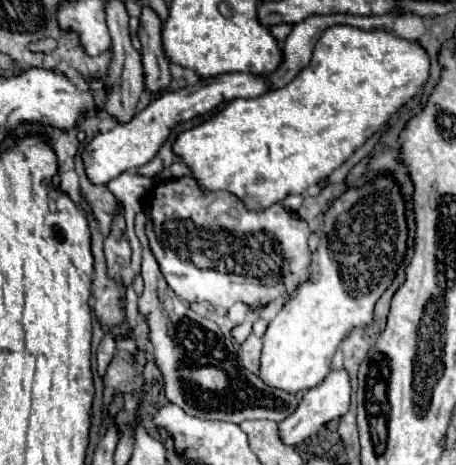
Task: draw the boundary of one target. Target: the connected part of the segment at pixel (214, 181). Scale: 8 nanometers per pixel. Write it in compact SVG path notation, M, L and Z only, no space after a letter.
M334 25L322 33L308 69L292 83L254 99L230 101L210 121L180 133L174 151L192 169L202 189L226 189L242 199L248 209L260 211L280 203L288 193L302 195L308 185L326 179L424 87L428 75L430 57L418 41L408 41L382 29L362 31L350 25Z

